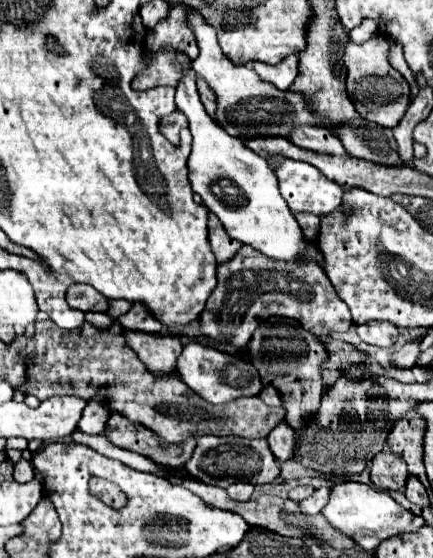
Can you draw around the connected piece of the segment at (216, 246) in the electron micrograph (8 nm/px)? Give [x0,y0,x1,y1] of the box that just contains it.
[209,214,241,262]

